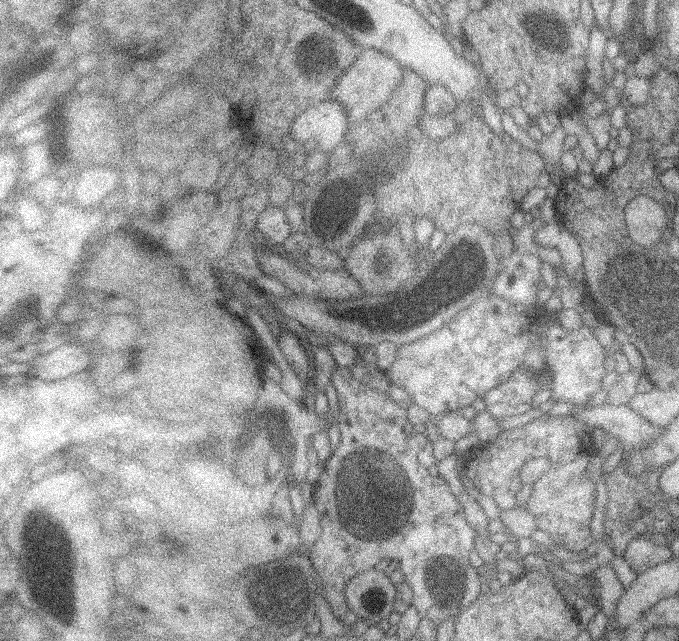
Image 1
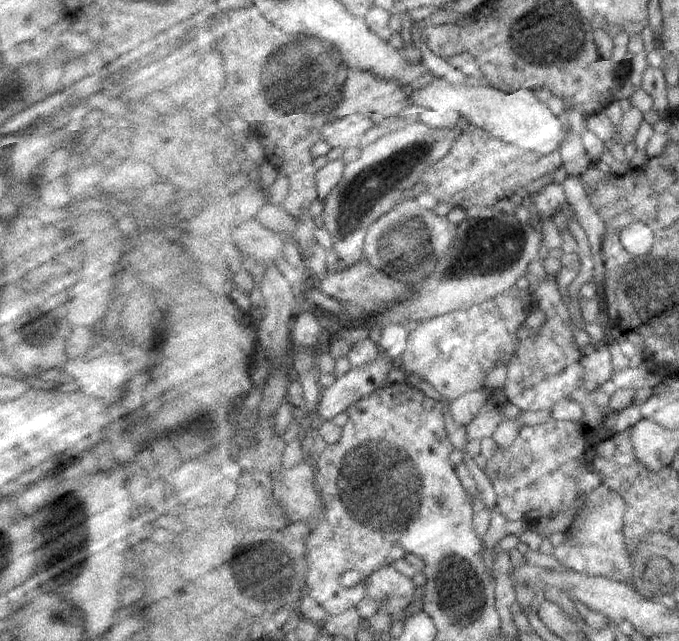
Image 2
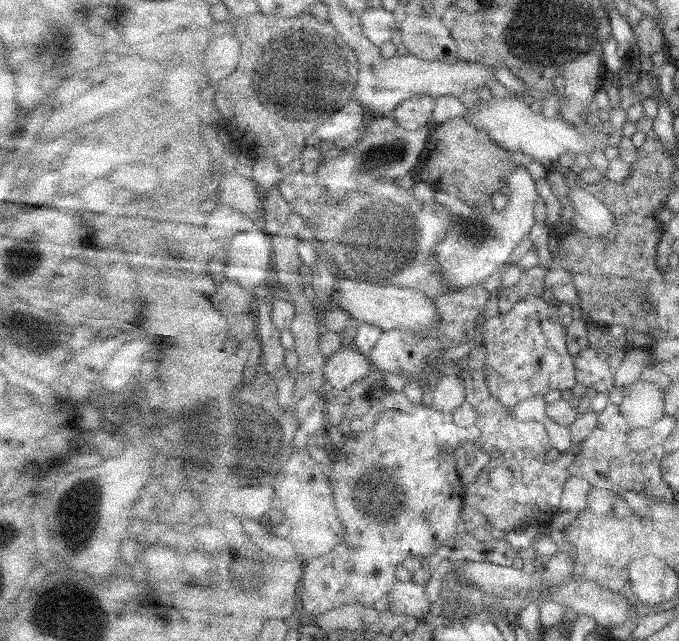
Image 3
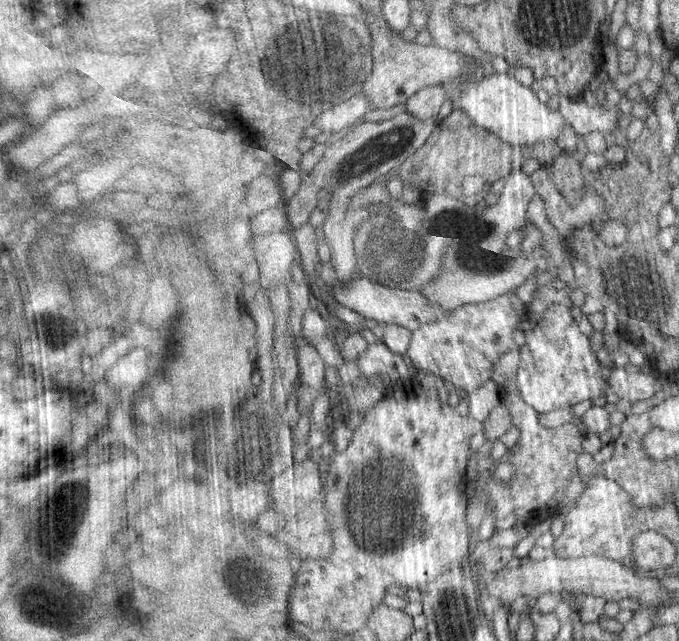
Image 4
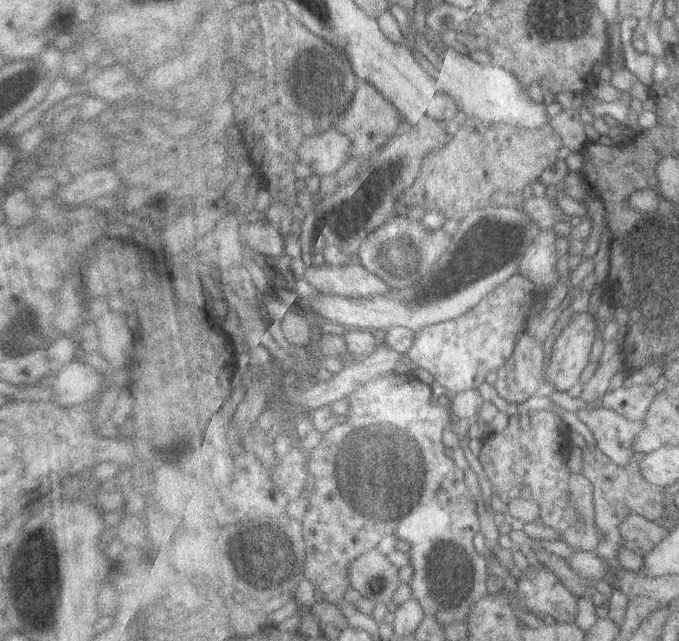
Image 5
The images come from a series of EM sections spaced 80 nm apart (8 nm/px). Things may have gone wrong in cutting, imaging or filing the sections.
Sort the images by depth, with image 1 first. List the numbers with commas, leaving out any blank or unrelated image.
1, 5, 2, 4, 3

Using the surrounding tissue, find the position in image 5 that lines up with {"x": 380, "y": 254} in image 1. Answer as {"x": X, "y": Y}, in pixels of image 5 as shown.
{"x": 392, "y": 251}

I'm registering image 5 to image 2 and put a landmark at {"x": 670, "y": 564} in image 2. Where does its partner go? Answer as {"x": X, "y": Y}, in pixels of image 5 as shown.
{"x": 646, "y": 536}

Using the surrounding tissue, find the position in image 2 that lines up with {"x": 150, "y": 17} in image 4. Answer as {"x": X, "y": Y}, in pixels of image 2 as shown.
{"x": 175, "y": 31}

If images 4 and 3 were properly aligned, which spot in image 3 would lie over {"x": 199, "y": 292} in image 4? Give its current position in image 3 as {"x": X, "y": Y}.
{"x": 159, "y": 285}

